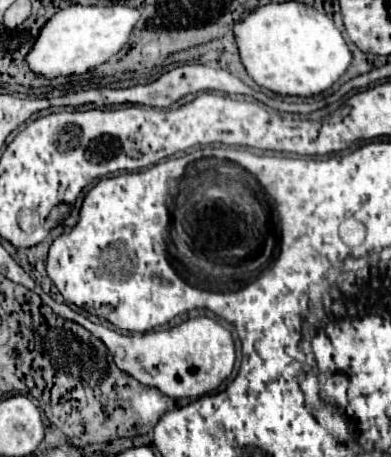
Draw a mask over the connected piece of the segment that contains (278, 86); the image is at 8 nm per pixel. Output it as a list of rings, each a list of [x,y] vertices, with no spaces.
[[[268,3],[254,9],[234,27],[248,75],[278,95],[314,97],[330,89],[350,67],[352,53],[334,21],[304,3]]]

